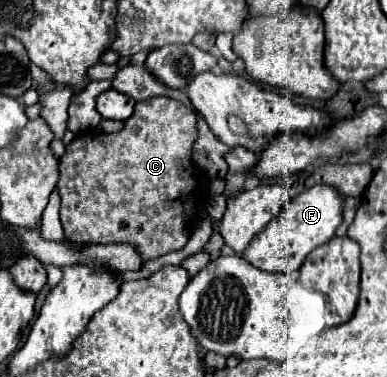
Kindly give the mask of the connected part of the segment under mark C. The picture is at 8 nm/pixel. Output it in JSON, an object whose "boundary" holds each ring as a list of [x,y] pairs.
{"boundary":[[[151,97],[135,105],[135,113],[125,121],[119,133],[77,135],[59,163],[59,195],[61,223],[65,237],[75,243],[127,243],[135,245],[143,263],[165,253],[179,251],[189,241],[187,203],[205,203],[211,179],[193,161],[193,145],[197,133],[197,111],[173,97]]]}

